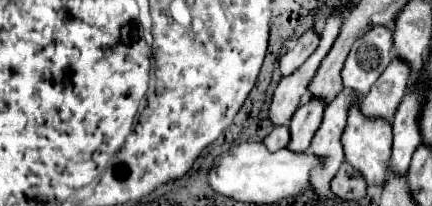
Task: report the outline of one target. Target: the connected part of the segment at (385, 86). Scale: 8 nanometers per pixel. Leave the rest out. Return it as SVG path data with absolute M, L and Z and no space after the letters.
M393 58L381 78L371 86L371 92L361 98L361 114L389 122L409 88L409 80L411 70L407 70L407 62Z

